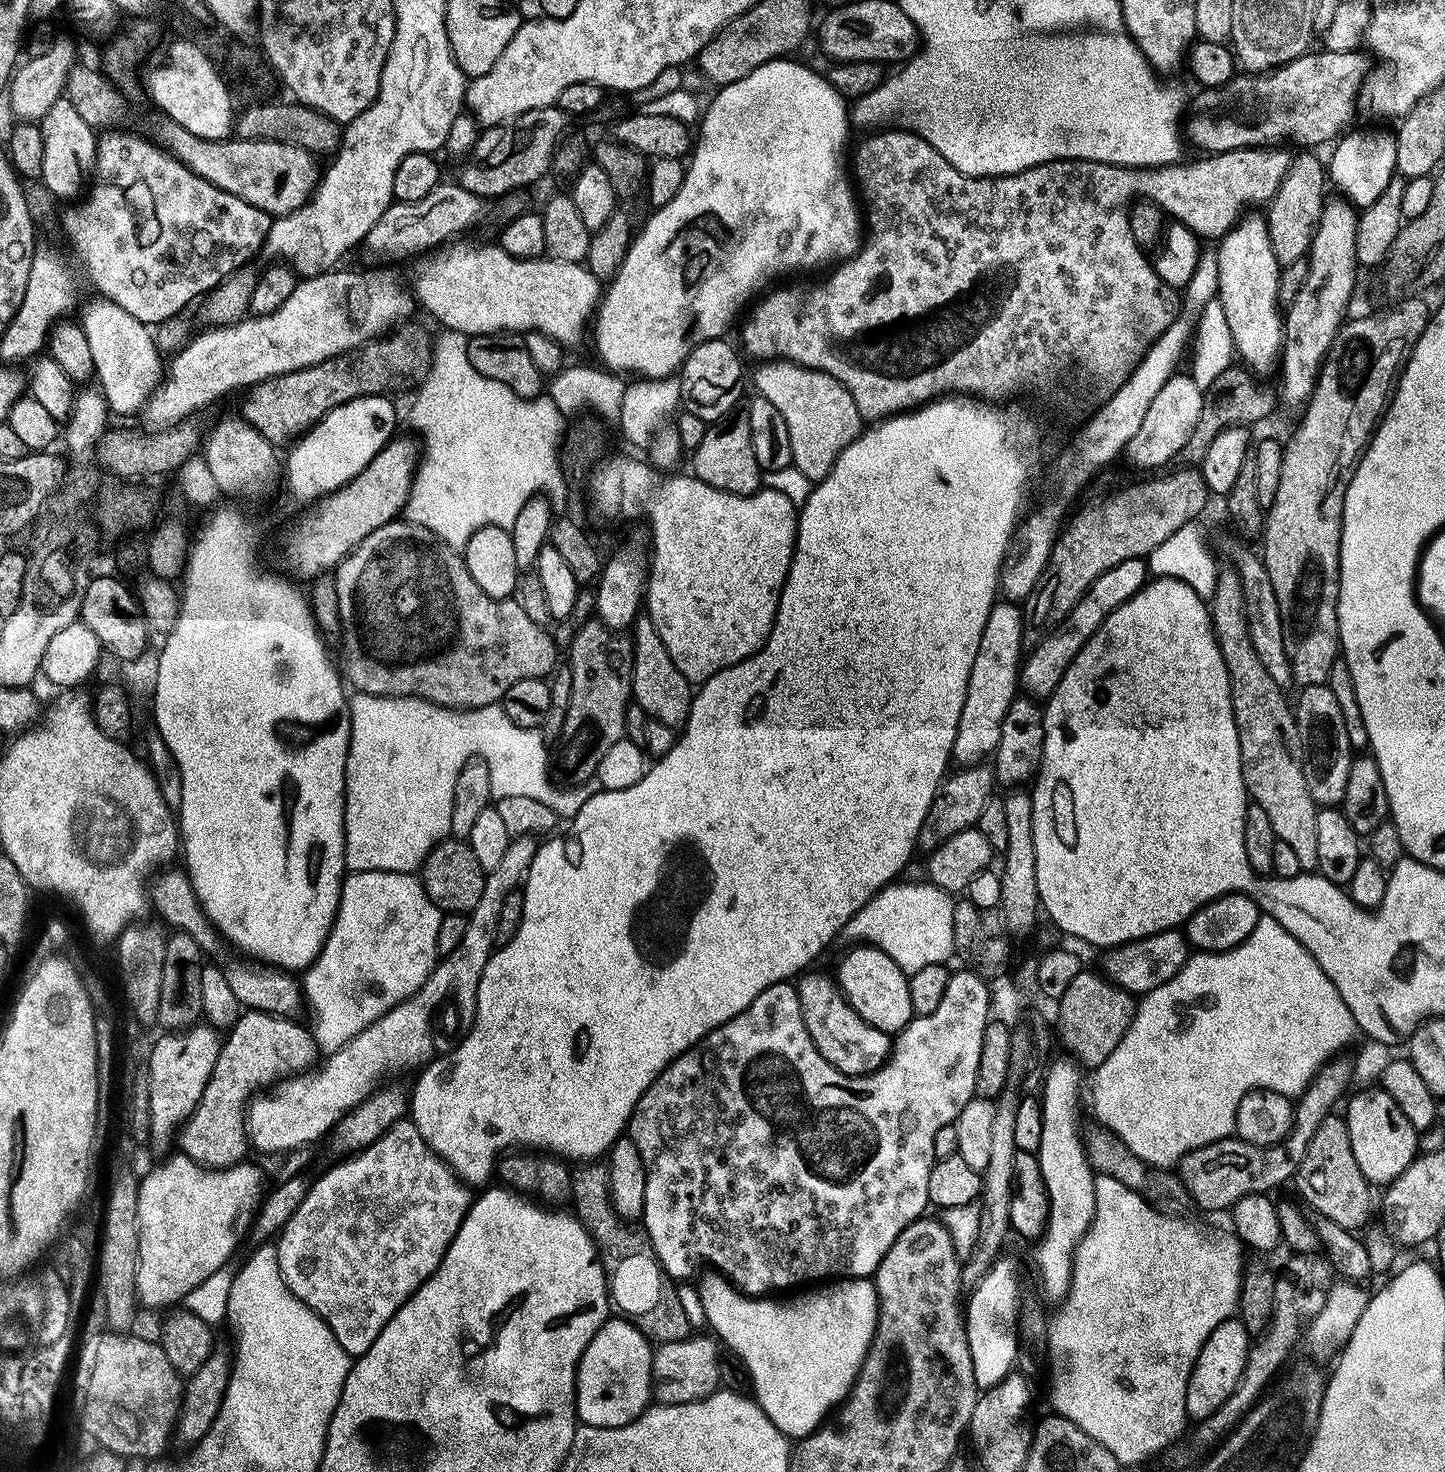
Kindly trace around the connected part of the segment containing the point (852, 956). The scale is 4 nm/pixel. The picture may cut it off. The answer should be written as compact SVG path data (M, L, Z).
M852 946L840 960L834 971L834 979L840 985L846 999L852 1003L854 1010L870 1026L889 1034L898 1034L914 1019L910 1006L910 986L908 976L894 962L886 958L882 950L871 946Z

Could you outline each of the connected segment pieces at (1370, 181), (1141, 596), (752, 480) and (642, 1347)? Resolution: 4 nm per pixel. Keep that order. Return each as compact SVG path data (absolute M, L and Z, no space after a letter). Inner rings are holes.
M1384 130L1347 131L1336 143L1326 164L1329 181L1357 207L1366 209L1381 197L1396 176L1397 142L1395 135Z
M1158 576L1149 579L1143 588L1139 588L1135 594L1128 599L1125 604L1118 606L1098 626L1098 630L1082 646L1082 650L1070 662L1062 682L1054 690L1054 694L1047 697L1046 707L1044 708L1044 753L1040 759L1040 770L1034 777L1034 785L1031 789L1032 805L1034 806L1034 858L1036 859L1036 889L1040 895L1040 908L1048 911L1048 916L1065 932L1068 936L1077 936L1080 940L1085 940L1088 944L1093 944L1101 950L1116 948L1121 944L1129 943L1132 940L1144 939L1147 936L1154 935L1156 932L1166 931L1168 929L1179 929L1183 920L1191 918L1195 912L1199 913L1204 905L1209 904L1211 900L1217 900L1220 896L1228 896L1231 892L1244 892L1251 900L1260 902L1264 896L1265 877L1256 872L1246 862L1246 810L1250 803L1250 797L1244 779L1242 778L1242 758L1240 757L1240 743L1238 742L1238 726L1234 722L1234 710L1232 709L1232 695L1230 694L1230 674L1226 670L1226 662L1222 656L1222 650L1216 641L1216 635L1212 629L1212 613L1209 605L1202 599L1198 593L1186 586L1178 578L1166 578Z
M737 403L720 420L709 423L702 443L691 449L690 456L691 475L706 482L706 486L714 486L714 490L739 496L753 496L762 487L762 473L758 458L754 458L754 446L750 442L750 410L747 403Z
M615 1318L605 1320L598 1334L590 1338L576 1367L576 1418L580 1424L589 1424L595 1428L626 1426L647 1412L654 1400L652 1394L653 1345L648 1337L640 1334L635 1323L624 1318L616 1319L620 1320Z

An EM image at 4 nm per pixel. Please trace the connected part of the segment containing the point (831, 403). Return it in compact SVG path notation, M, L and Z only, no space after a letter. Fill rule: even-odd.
M770 360L759 365L760 368L753 374L752 380L756 383L756 392L766 402L770 402L778 410L782 410L782 418L786 418L786 430L790 433L790 454L792 455L792 466L796 467L809 480L819 482L826 479L834 462L860 437L862 421L858 406L854 406L854 398L846 386L838 382L825 372L819 372L813 368L804 368L800 364L792 364L789 360Z

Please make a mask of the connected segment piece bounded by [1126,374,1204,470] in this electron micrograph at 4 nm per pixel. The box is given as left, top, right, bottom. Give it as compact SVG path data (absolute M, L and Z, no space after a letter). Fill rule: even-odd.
M1177 374L1169 378L1166 386L1162 386L1162 390L1158 390L1154 402L1150 402L1150 410L1146 410L1146 418L1142 422L1138 434L1134 434L1134 438L1128 444L1126 456L1129 456L1140 468L1156 468L1152 470L1163 469L1165 467L1163 464L1167 460L1175 461L1180 455L1182 446L1186 446L1186 438L1190 438L1191 432L1194 431L1194 422L1198 422L1198 414L1202 414L1203 401L1204 393L1195 385L1191 375Z

